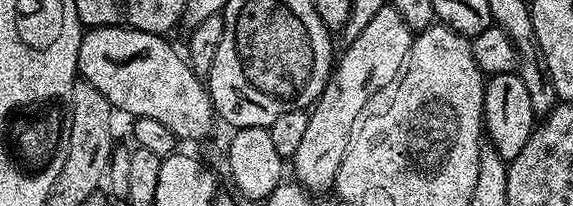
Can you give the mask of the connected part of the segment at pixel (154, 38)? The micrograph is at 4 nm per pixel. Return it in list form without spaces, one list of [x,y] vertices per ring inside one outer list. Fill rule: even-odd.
[[[88,28],[81,35],[77,73],[93,91],[101,92],[117,113],[129,112],[129,117],[145,116],[162,122],[175,134],[177,141],[204,140],[218,124],[216,109],[208,96],[205,81],[192,71],[192,65],[167,44],[163,35],[143,32],[137,28]]]

